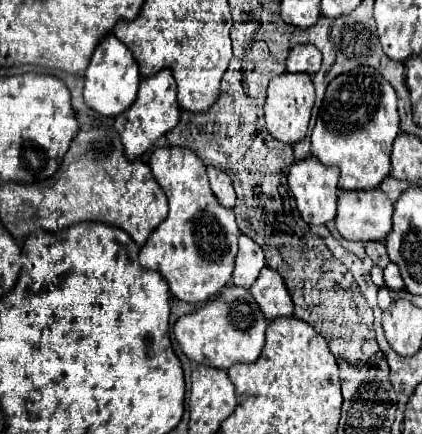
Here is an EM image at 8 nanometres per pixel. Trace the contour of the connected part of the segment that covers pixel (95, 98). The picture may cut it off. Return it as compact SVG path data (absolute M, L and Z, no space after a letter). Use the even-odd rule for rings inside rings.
M110 33L98 43L92 61L84 73L84 79L86 79L84 85L86 105L106 117L116 117L134 103L140 85L140 69L136 67L136 59L132 59L132 51L128 51L128 47L120 43L120 39L116 39L114 33Z

